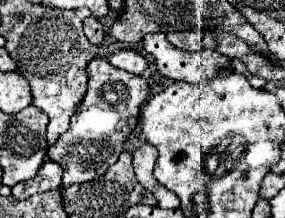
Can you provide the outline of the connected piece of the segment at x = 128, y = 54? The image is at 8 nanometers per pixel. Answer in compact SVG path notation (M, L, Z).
M117 49L109 61L115 67L129 71L129 73L135 73L135 75L141 75L147 69L147 59L135 49Z

